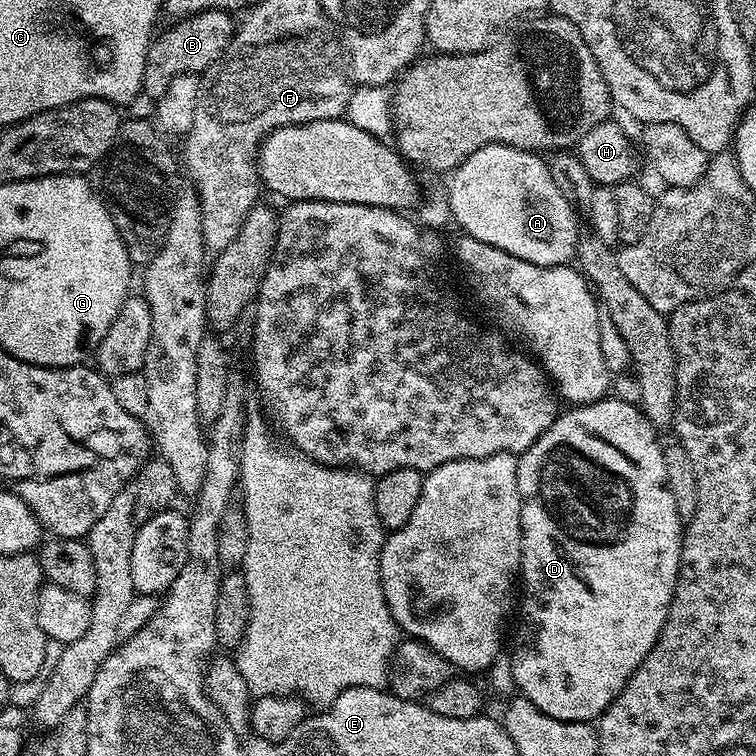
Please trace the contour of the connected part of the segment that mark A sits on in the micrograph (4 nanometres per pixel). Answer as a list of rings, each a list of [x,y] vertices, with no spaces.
[[[509,144],[482,146],[482,150],[474,150],[466,162],[455,168],[450,179],[452,181],[446,191],[448,210],[451,219],[457,220],[467,235],[490,246],[498,246],[498,250],[506,250],[506,254],[514,254],[514,258],[522,258],[538,266],[568,264],[571,256],[573,259],[577,255],[582,240],[580,228],[576,225],[577,209],[573,208],[554,182],[543,155]]]

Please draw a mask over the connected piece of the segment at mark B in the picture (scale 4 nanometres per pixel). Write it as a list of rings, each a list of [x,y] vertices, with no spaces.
[[[215,8],[188,16],[185,20],[169,23],[167,25],[169,28],[161,36],[159,33],[148,46],[142,79],[143,95],[159,98],[162,94],[166,94],[166,86],[170,86],[170,82],[178,78],[178,74],[205,72],[224,53],[232,40],[234,20],[232,24],[228,16],[231,15],[225,9]]]

